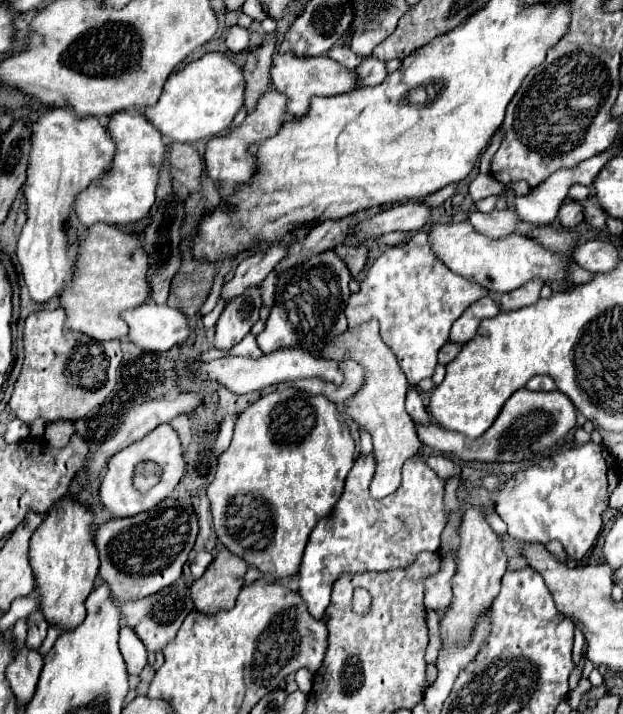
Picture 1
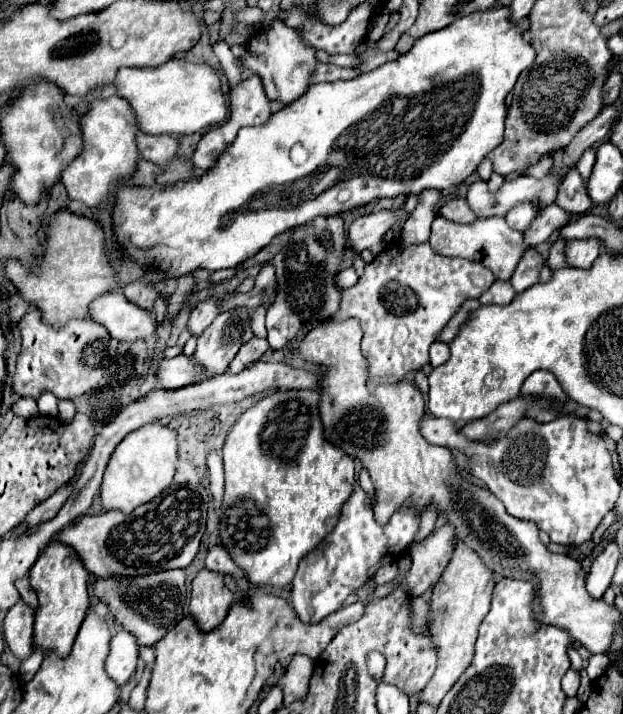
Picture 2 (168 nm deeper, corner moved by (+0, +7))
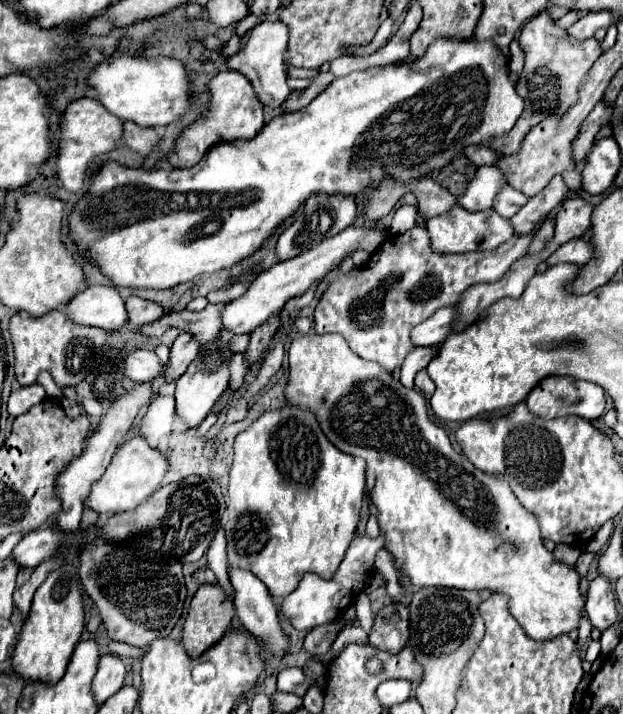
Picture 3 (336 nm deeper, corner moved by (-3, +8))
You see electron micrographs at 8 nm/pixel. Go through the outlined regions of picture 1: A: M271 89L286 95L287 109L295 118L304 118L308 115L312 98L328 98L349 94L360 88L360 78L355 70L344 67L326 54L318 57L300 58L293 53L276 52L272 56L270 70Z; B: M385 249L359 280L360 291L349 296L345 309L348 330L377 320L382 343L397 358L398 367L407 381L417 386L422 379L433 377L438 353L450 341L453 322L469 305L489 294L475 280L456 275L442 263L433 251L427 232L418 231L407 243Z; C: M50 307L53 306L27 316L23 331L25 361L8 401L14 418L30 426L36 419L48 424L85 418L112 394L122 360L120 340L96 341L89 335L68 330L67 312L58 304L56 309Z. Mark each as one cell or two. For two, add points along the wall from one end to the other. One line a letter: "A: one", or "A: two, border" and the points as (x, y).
A: one
B: one
C: one

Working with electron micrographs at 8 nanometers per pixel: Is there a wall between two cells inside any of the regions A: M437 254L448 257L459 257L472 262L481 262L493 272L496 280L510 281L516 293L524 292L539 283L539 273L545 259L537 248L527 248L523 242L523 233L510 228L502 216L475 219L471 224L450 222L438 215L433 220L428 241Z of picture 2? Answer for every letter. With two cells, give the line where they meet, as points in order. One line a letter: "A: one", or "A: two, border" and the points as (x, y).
A: two, border (527, 248), (516, 264), (510, 280)

